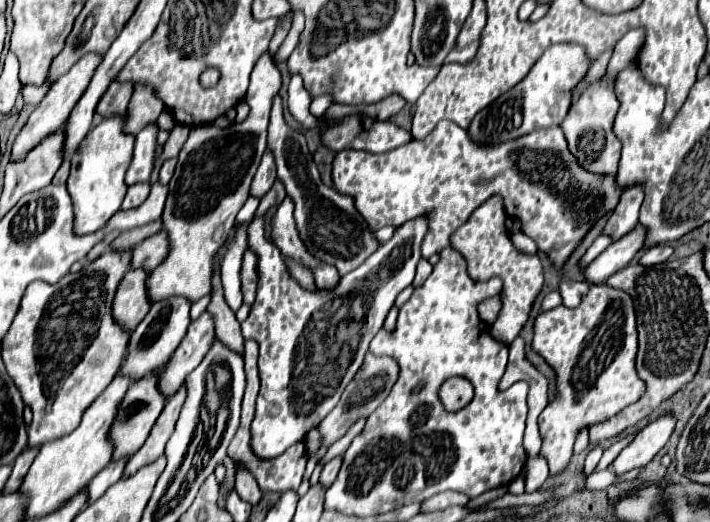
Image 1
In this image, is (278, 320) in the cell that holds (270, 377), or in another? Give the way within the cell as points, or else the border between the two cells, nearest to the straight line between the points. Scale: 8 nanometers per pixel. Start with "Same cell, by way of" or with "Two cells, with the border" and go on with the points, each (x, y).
Same cell, by way of (286, 353), (281, 335)

